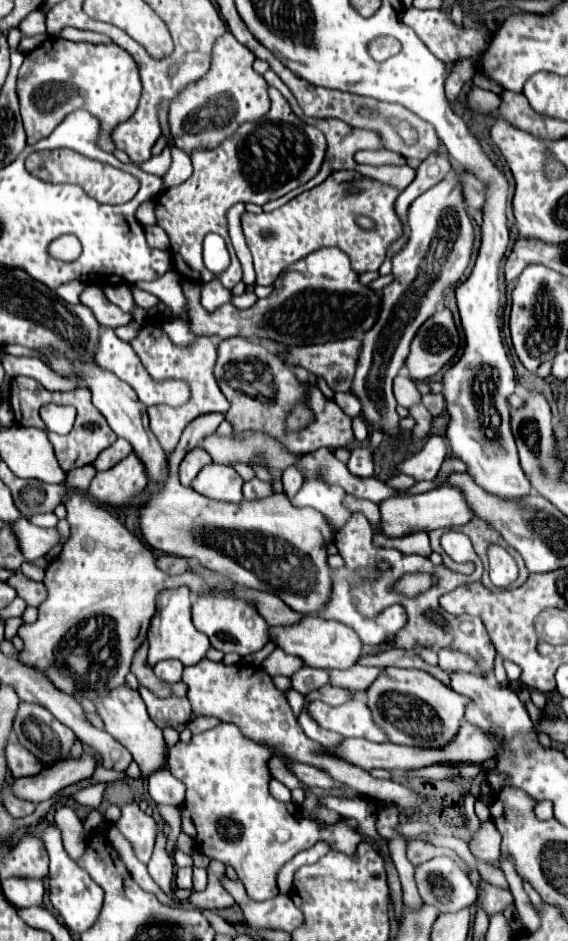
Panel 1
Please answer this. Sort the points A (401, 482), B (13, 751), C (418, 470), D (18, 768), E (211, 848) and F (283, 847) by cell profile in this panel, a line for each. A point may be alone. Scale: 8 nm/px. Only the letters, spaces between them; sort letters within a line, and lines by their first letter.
A
B D
C
E F

